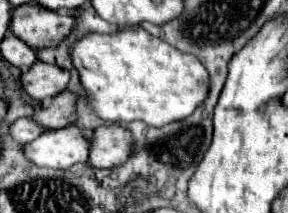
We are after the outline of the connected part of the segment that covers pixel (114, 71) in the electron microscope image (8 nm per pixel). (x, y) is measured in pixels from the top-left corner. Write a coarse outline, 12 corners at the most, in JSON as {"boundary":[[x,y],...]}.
{"boundary":[[142,26],[70,48],[108,122],[188,118],[208,72]]}

